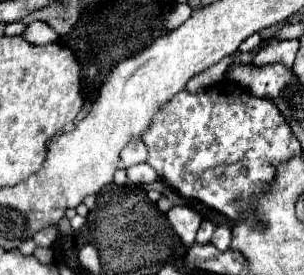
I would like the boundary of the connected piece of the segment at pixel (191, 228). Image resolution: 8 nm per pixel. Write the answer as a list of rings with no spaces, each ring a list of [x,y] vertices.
[[[176,205],[166,215],[168,215],[168,221],[170,221],[172,229],[178,233],[178,237],[186,245],[190,245],[194,241],[194,237],[196,237],[200,221],[202,221],[200,213],[196,213],[194,209],[190,209],[186,205]]]

